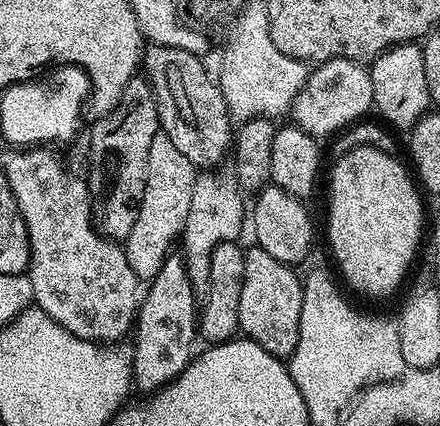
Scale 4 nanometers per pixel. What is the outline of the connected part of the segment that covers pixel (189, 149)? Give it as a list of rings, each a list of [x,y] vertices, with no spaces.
[[[152,44],[142,55],[142,70],[152,88],[162,133],[192,166],[208,172],[213,169],[211,166],[223,160],[227,150],[229,153],[234,140],[234,120],[217,79],[208,75],[207,68],[200,61],[197,55],[185,50]]]

